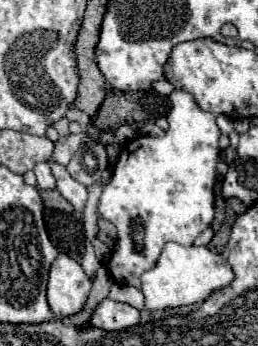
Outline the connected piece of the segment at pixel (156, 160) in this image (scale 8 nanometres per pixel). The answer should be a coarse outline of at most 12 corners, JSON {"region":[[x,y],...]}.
{"region":[[175,90],[169,132],[135,138],[99,198],[107,268],[141,286],[165,242],[213,222],[221,132]]}

